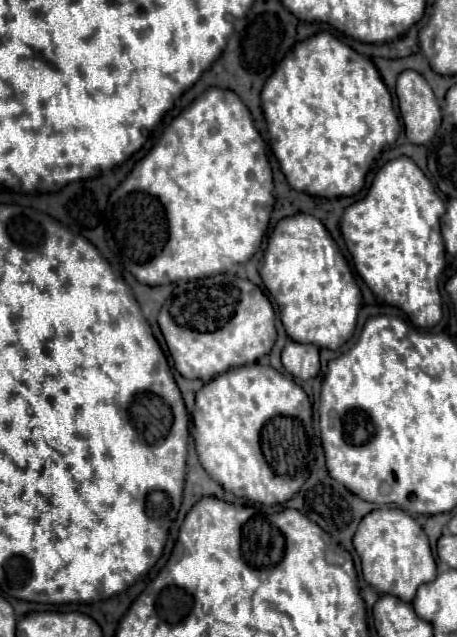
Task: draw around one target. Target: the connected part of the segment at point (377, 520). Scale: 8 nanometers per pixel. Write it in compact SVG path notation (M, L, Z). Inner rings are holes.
M382 508L370 512L358 526L354 548L362 562L364 580L380 594L396 594L396 598L412 602L418 586L436 578L436 560L432 556L426 532L412 516L398 508Z

